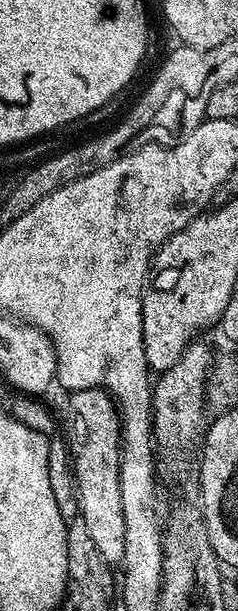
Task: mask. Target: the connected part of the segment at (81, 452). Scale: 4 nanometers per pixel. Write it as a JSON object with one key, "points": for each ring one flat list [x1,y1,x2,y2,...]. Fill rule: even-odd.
{"points":[[88,389,68,398,73,418,69,421,69,456,73,458,73,474,77,480,79,520,87,523,99,555,110,565,125,560,125,524,123,499,119,495,121,466,121,419,112,397,100,389]]}

